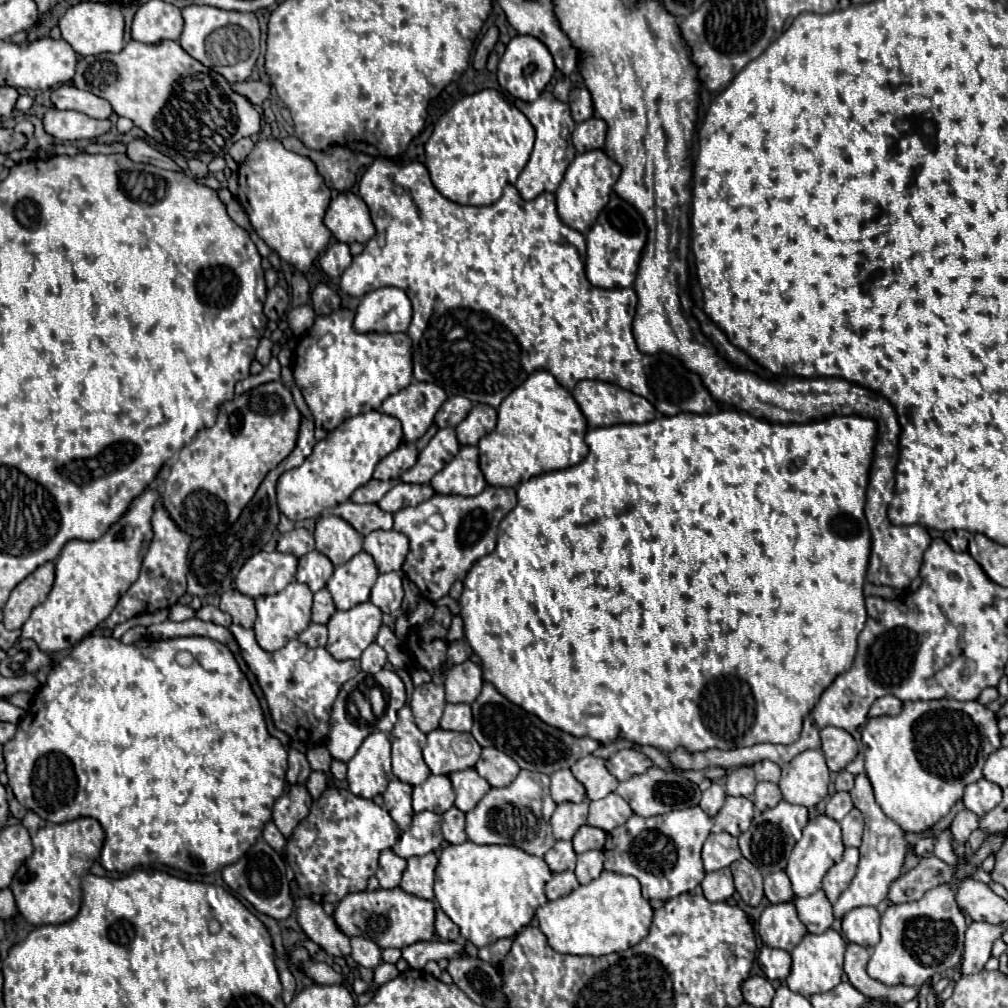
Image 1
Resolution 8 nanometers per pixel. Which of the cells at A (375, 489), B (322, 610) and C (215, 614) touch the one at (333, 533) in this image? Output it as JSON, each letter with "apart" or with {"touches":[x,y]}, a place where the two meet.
{"A":"apart","B":"apart","C":"apart"}

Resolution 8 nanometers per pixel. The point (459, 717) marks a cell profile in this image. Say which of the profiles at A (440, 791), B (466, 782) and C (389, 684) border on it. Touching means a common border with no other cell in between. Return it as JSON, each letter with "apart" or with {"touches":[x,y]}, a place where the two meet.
{"A":"apart","B":"apart","C":"apart"}

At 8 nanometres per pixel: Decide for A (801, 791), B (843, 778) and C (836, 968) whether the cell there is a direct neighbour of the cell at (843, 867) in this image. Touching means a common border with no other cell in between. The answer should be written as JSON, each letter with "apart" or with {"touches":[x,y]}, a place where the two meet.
{"A":"apart","B":"apart","C":"apart"}

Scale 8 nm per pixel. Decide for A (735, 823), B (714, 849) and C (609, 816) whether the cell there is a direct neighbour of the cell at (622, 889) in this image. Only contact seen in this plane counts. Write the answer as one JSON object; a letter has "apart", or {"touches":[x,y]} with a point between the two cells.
{"A":"apart","B":"apart","C":"apart"}

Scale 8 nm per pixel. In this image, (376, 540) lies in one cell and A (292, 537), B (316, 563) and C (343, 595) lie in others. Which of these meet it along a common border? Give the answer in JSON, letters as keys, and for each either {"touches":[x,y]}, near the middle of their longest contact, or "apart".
{"A":"apart","B":"apart","C":{"touches":[373,559]}}

